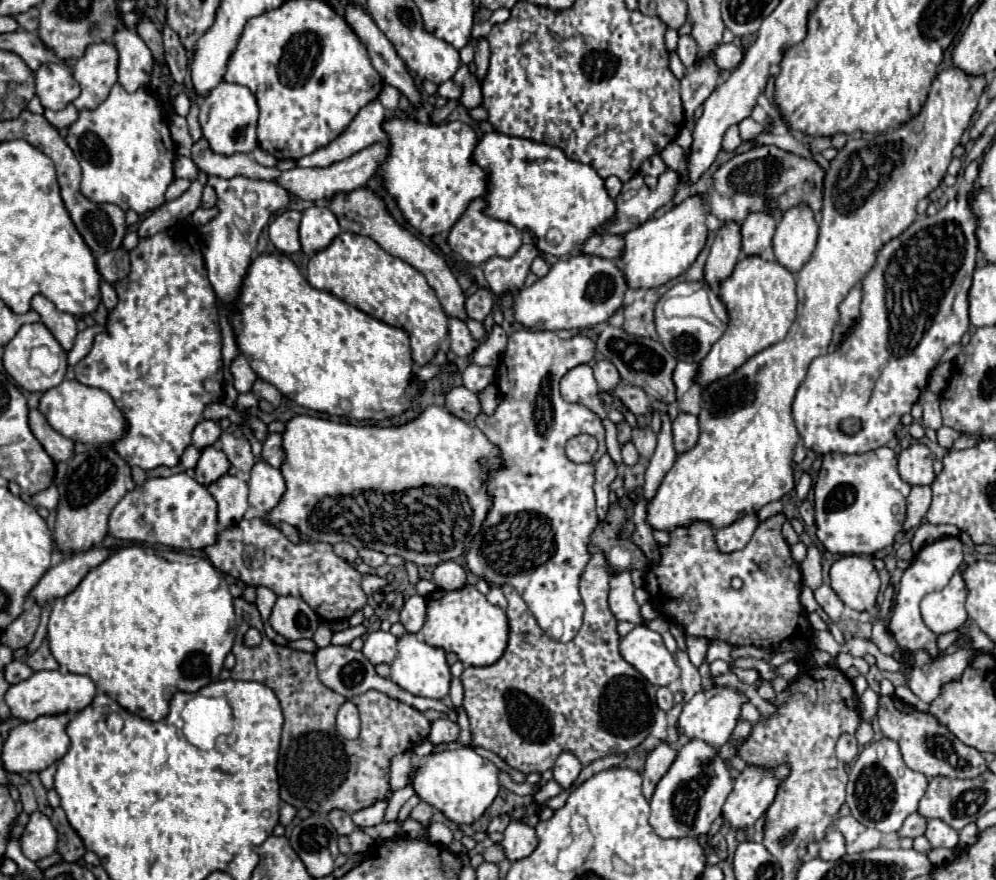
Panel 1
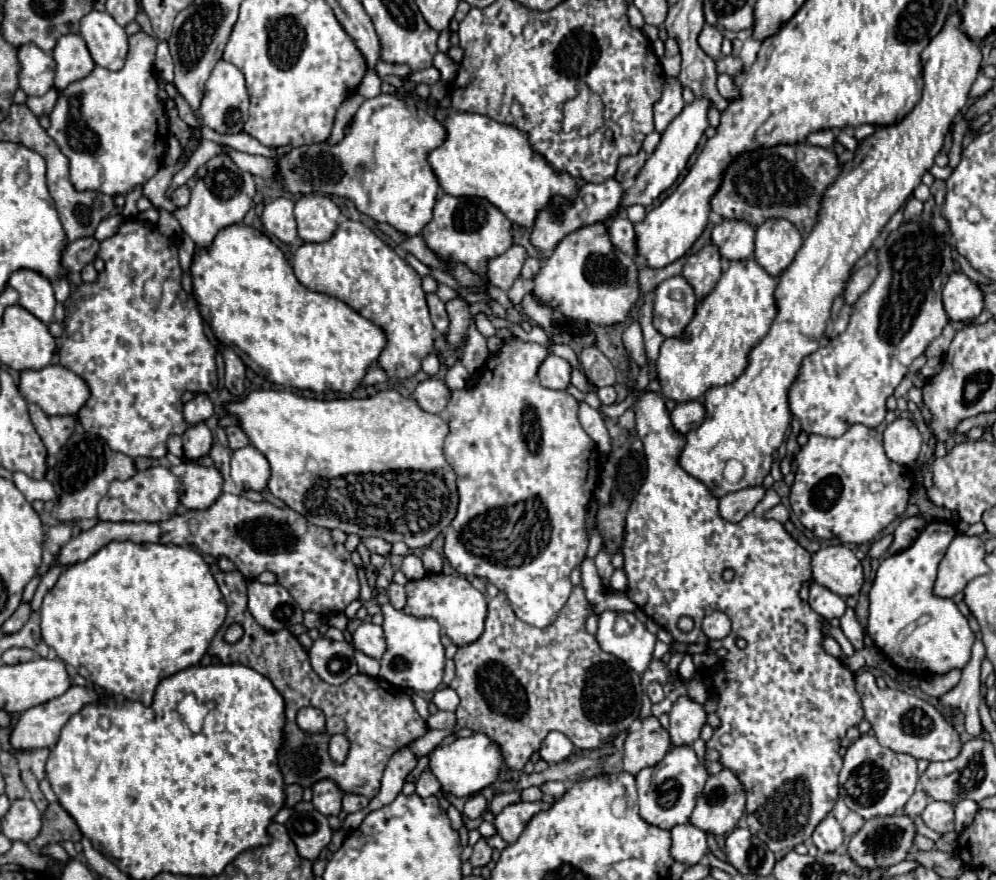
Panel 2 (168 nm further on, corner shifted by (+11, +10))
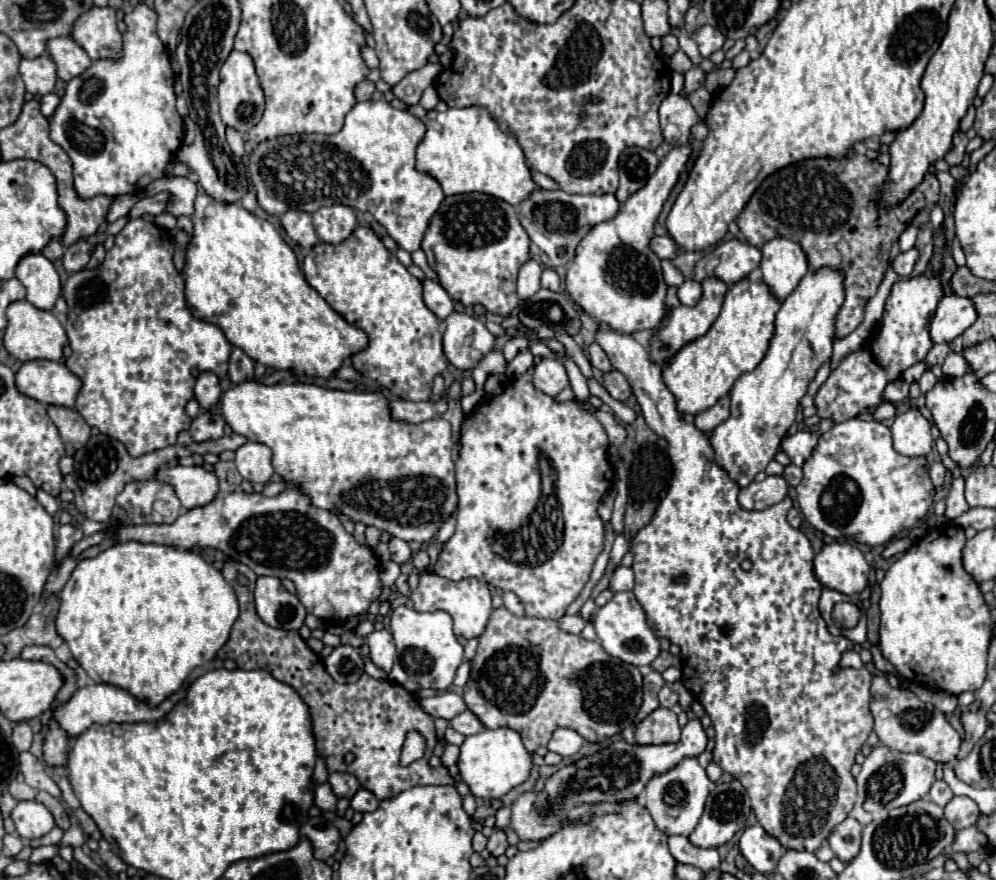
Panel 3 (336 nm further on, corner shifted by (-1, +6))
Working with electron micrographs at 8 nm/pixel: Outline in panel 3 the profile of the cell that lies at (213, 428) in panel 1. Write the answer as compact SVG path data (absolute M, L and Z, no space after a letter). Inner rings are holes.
M202 372L196 380L194 392L196 392L196 400L200 402L200 406L204 410L210 410L210 406L216 404L220 400L220 394L222 394L218 376L214 372Z

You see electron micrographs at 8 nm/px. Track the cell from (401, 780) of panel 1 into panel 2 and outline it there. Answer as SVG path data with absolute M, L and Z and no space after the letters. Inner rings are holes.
M346 794L344 796L344 800L342 800L342 810L346 812L346 814L352 814L352 812L358 812L358 810L362 810L362 808L366 808L368 806L368 798L366 796L356 796L356 794Z

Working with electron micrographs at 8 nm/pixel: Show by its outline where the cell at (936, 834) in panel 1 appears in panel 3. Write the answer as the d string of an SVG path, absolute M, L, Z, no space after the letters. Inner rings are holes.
M954 796L948 804L946 804L946 820L952 826L958 826L958 830L964 830L972 824L976 824L980 810L978 804L974 800L970 800L968 796Z

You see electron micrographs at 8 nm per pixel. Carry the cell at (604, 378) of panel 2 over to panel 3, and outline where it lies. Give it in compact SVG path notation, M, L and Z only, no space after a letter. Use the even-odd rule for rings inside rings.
M592 342L592 344L588 346L588 358L590 358L590 364L592 364L594 368L598 368L600 372L612 370L612 364L610 364L606 352L604 352L596 342Z

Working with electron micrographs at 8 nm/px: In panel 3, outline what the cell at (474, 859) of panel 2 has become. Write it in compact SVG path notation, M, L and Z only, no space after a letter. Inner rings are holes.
M494 830L494 834L488 838L488 852L494 854L494 856L500 856L504 854L504 850L508 848L508 840L506 840L506 834L504 830Z

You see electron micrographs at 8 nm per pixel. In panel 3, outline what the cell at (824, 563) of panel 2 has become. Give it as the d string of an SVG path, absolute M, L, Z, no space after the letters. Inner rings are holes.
M824 544L822 550L814 556L812 564L814 576L822 586L838 590L846 596L862 592L868 584L870 564L864 560L864 554L852 544Z

